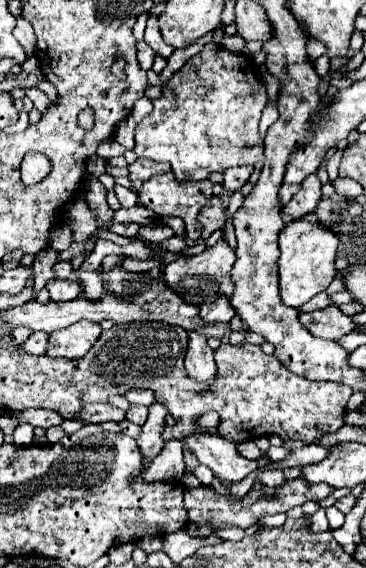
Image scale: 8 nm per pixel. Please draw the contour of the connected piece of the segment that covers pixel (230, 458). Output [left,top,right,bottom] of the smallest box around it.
[185,413,271,481]

